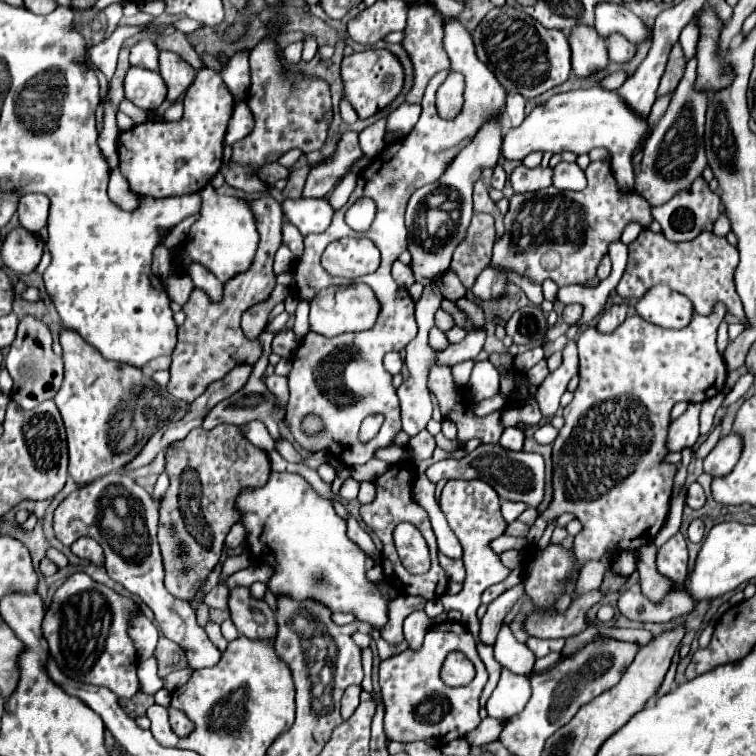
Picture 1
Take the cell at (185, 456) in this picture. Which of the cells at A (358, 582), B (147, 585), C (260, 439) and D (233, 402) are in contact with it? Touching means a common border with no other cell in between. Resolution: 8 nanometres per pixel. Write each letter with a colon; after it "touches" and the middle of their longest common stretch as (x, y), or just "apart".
A: touches (244, 488)
B: touches (162, 561)
C: touches (251, 442)
D: touches (219, 424)

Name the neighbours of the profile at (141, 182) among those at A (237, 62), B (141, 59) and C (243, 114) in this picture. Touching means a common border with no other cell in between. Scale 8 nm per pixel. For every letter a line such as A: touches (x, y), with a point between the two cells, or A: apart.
A: touches (227, 86)
B: apart
C: touches (229, 121)

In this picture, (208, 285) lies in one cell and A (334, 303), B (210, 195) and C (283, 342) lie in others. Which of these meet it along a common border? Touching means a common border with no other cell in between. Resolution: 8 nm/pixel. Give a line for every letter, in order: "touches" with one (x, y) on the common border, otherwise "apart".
A: apart
B: touches (206, 267)
C: apart

